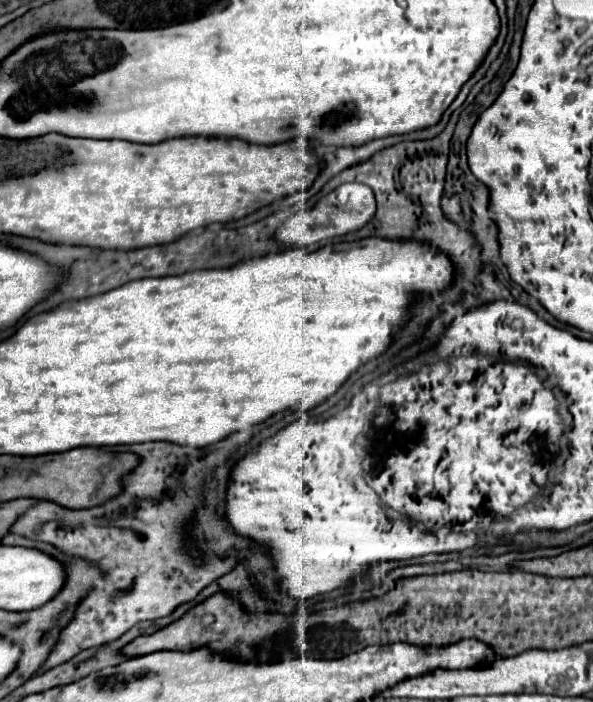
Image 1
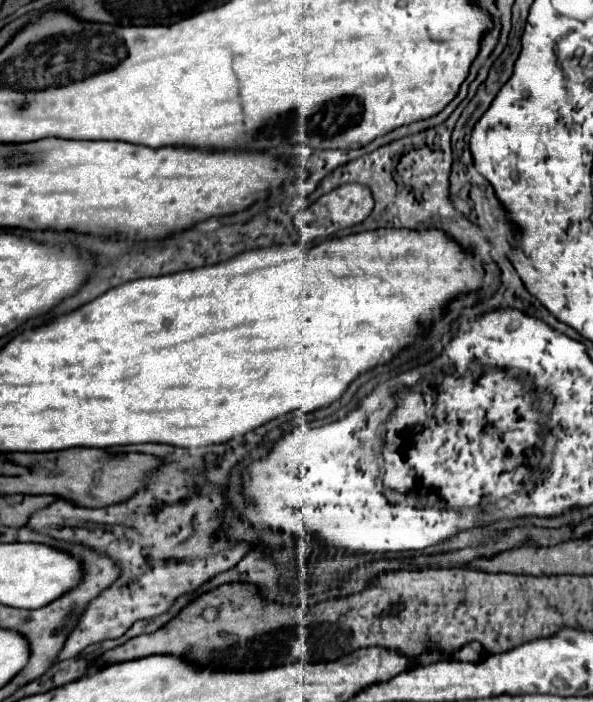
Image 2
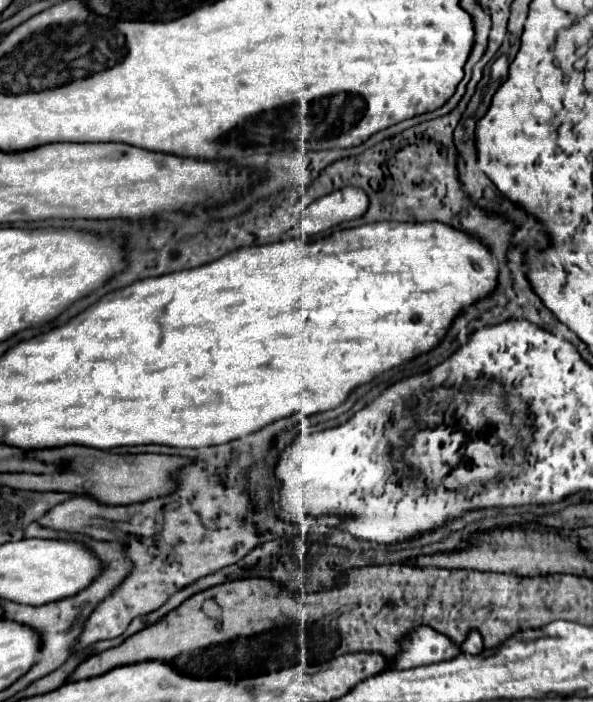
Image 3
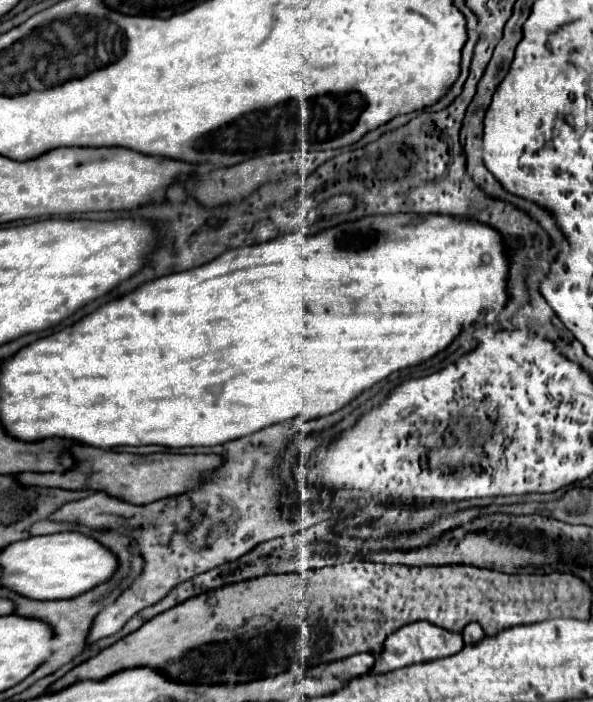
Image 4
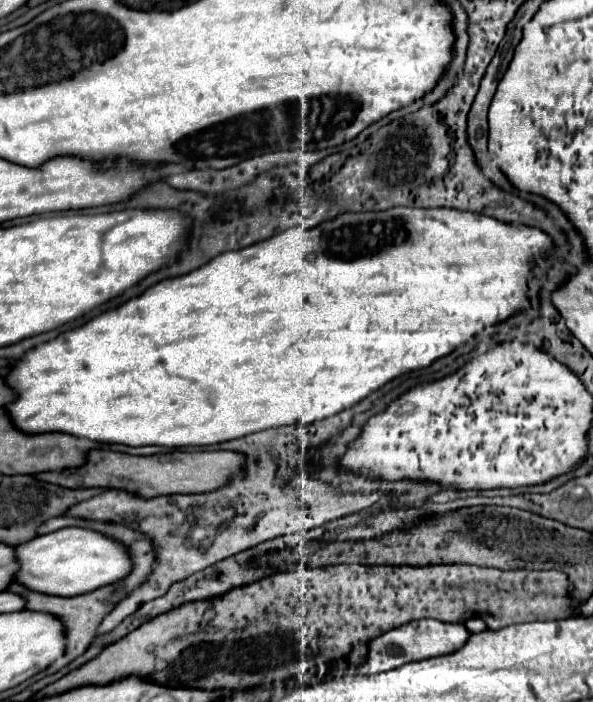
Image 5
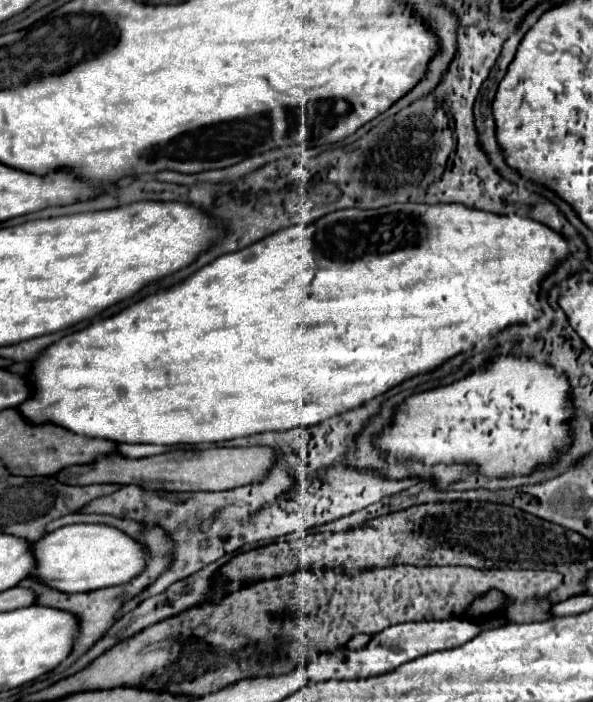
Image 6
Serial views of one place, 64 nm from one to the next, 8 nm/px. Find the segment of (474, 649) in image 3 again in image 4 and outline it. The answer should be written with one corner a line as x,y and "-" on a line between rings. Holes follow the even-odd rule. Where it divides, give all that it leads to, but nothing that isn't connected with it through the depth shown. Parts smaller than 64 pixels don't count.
472,622
472,624
468,624
464,628
462,636
464,636
464,644
468,646
468,644
478,644
484,638
484,632
482,632
482,628
476,622

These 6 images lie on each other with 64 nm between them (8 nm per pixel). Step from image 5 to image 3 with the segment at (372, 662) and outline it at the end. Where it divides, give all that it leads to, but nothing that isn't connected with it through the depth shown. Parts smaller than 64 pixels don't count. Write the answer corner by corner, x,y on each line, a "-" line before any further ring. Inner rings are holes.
420,626
404,640
400,656
394,658
394,668
416,668
436,664
456,658
458,652
460,648
452,644
452,640
448,640
444,634
428,626

